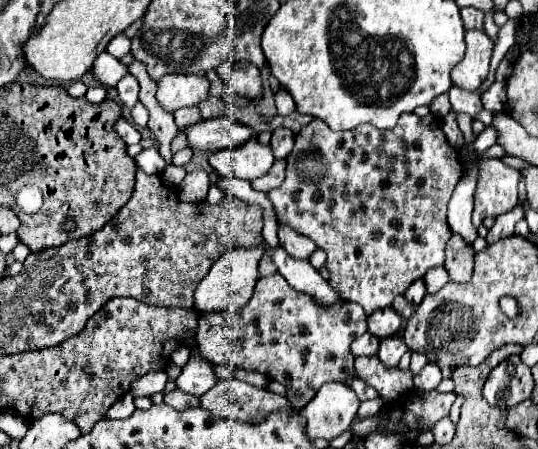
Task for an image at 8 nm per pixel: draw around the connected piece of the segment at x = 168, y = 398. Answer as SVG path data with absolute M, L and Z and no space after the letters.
M173 389L169 393L165 393L165 403L175 407L175 409L189 409L189 407L197 407L199 399L195 395L187 395L181 389Z

